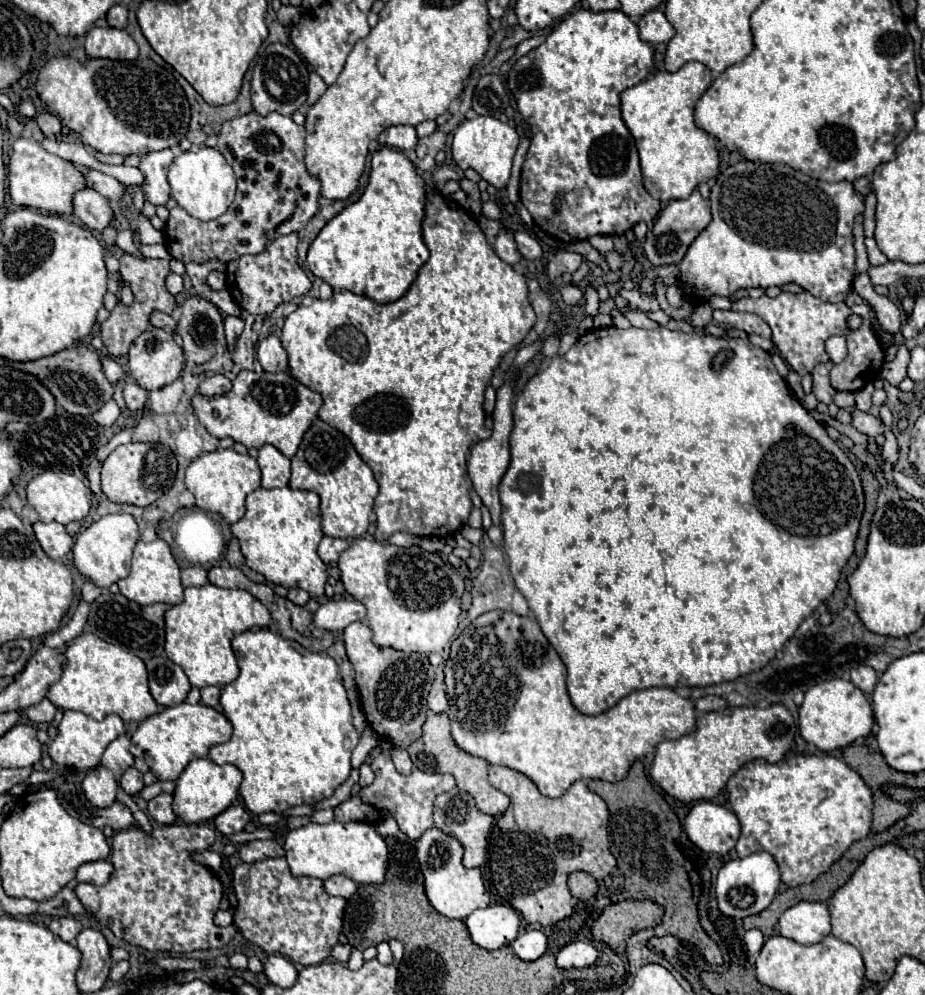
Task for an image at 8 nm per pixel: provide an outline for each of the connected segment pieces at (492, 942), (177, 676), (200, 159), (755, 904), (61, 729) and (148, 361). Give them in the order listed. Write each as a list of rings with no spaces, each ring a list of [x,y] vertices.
[[[495,904],[471,912],[465,918],[465,926],[477,946],[485,950],[497,950],[517,938],[519,916],[509,904]]]
[[[153,656],[147,662],[149,690],[159,706],[175,706],[185,702],[191,684],[181,666],[171,662],[167,656]]]
[[[199,146],[181,152],[169,166],[169,184],[171,184],[171,196],[177,200],[177,204],[183,206],[187,214],[199,220],[219,218],[235,198],[233,168],[217,148],[209,146]]]
[[[755,852],[751,856],[731,860],[723,864],[723,868],[717,874],[715,894],[719,900],[719,910],[731,918],[745,918],[751,914],[759,914],[775,898],[779,882],[781,882],[781,874],[777,862],[767,852]]]
[[[65,710],[63,718],[57,726],[57,736],[53,742],[49,742],[49,756],[53,758],[55,764],[73,766],[73,768],[83,770],[83,772],[93,770],[101,762],[101,756],[103,756],[107,744],[121,734],[125,734],[125,726],[117,714],[111,714],[99,722],[99,720],[93,720],[91,716],[87,716],[79,710]]]
[[[149,326],[143,334],[139,334],[131,348],[129,348],[129,362],[127,362],[127,372],[133,376],[133,380],[143,388],[143,390],[159,390],[165,384],[171,384],[179,378],[179,372],[183,368],[185,356],[181,346],[175,342],[173,334],[165,332],[163,328]]]

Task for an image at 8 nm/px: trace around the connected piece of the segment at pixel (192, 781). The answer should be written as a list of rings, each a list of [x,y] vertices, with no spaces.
[[[195,758],[189,762],[189,766],[183,770],[183,774],[177,778],[177,786],[173,792],[173,812],[177,818],[181,818],[185,824],[199,824],[213,820],[223,810],[227,810],[233,800],[237,798],[239,784],[243,776],[241,770],[233,764],[213,764],[209,758]]]

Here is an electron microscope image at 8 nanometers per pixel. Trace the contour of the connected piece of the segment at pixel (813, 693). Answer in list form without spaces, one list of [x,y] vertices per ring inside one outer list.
[[[833,678],[811,686],[805,692],[803,704],[799,708],[799,732],[803,740],[815,744],[823,752],[833,752],[845,748],[861,736],[867,736],[873,726],[873,708],[865,694],[849,680]]]

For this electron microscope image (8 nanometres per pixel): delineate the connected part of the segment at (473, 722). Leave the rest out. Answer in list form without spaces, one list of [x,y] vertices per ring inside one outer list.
[[[493,610],[493,612],[485,612],[479,618],[475,618],[459,636],[457,640],[451,644],[451,652],[449,652],[449,660],[443,668],[445,672],[445,686],[447,686],[447,696],[449,696],[449,720],[451,720],[451,736],[457,748],[461,748],[463,752],[471,754],[471,756],[479,756],[483,760],[487,760],[489,764],[501,764],[501,766],[509,766],[513,770],[519,770],[521,774],[525,774],[529,780],[535,782],[535,786],[539,788],[539,792],[547,798],[557,798],[563,796],[567,792],[567,788],[575,782],[575,780],[589,780],[589,778],[599,778],[599,780],[607,780],[607,782],[619,782],[627,776],[629,766],[637,760],[643,758],[645,754],[653,754],[657,744],[663,740],[671,740],[671,738],[681,738],[687,732],[695,730],[695,706],[691,700],[677,696],[671,688],[647,688],[647,690],[635,690],[629,696],[625,696],[623,700],[619,700],[613,708],[609,708],[603,714],[597,716],[585,716],[579,710],[575,710],[575,706],[569,700],[567,694],[567,686],[565,686],[565,678],[567,678],[567,670],[565,664],[561,662],[561,658],[557,656],[557,652],[553,650],[553,646],[547,642],[547,638],[543,636],[539,624],[533,618],[523,618],[517,616],[513,612],[501,612],[501,610]]]

